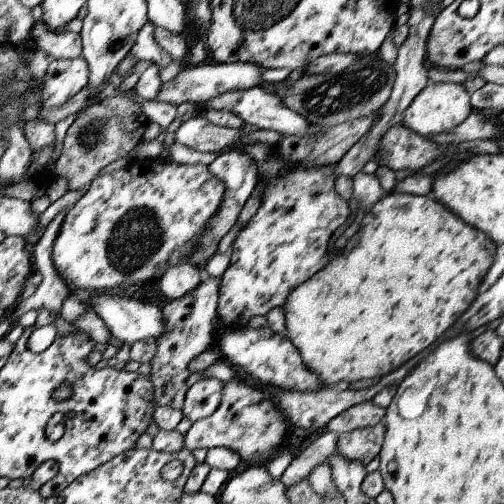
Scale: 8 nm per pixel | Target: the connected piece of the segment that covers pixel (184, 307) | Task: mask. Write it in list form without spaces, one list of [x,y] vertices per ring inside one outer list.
[[[208,278],[184,298],[173,300],[162,308],[166,332],[156,338],[156,354],[152,357],[150,366],[150,380],[154,384],[154,400],[157,406],[182,410],[188,390],[186,383],[191,375],[188,364],[210,349],[214,335],[217,335],[218,286],[220,278]]]

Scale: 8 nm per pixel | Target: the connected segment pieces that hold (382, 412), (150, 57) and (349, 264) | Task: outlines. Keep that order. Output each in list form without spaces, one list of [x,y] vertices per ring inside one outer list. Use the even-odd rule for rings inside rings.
[[[372,401],[362,402],[362,404],[348,408],[340,416],[332,418],[325,426],[324,431],[342,434],[351,430],[376,426],[377,422],[385,420],[386,411],[387,409],[376,406],[376,403]]]
[[[150,20],[142,26],[129,54],[130,58],[146,60],[146,62],[156,64],[158,68],[164,68],[168,62],[172,61],[172,56],[155,41],[154,30],[156,28],[154,26],[155,24]]]
[[[390,194],[386,198],[382,198],[380,202],[376,202],[371,206],[365,214],[360,215],[360,229],[351,238],[345,238],[338,244],[338,250],[332,254],[332,260],[324,266],[324,270],[317,272],[308,282],[300,284],[296,290],[292,290],[292,294],[286,298],[283,310],[286,318],[285,335],[290,342],[296,346],[302,362],[308,366],[308,370],[312,370],[316,376],[320,376],[324,380],[325,386],[332,386],[338,382],[360,382],[360,380],[370,380],[370,378],[382,378],[390,372],[394,372],[396,368],[400,368],[404,362],[412,360],[416,354],[424,352],[430,344],[434,344],[468,308],[478,298],[479,287],[482,284],[485,275],[494,263],[494,258],[490,256],[488,248],[494,246],[482,230],[472,228],[468,224],[464,224],[460,218],[456,218],[446,206],[442,206],[440,202],[430,200],[428,196],[412,196],[412,194]]]

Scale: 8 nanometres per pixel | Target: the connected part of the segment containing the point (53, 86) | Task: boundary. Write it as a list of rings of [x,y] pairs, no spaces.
[[[84,57],[50,60],[40,90],[43,108],[56,108],[76,96],[89,83],[90,69]]]

